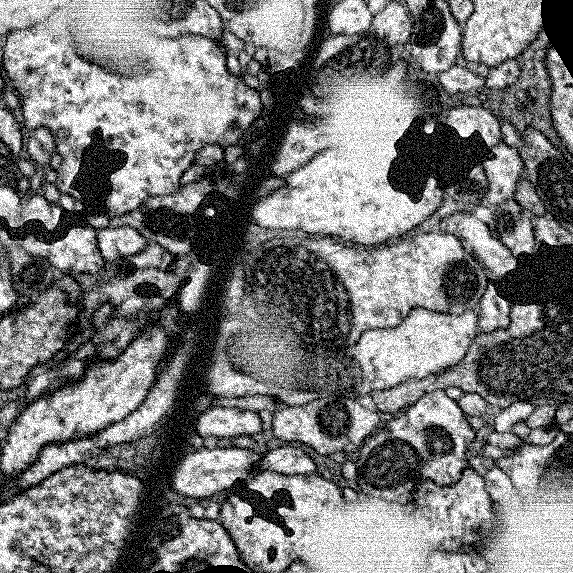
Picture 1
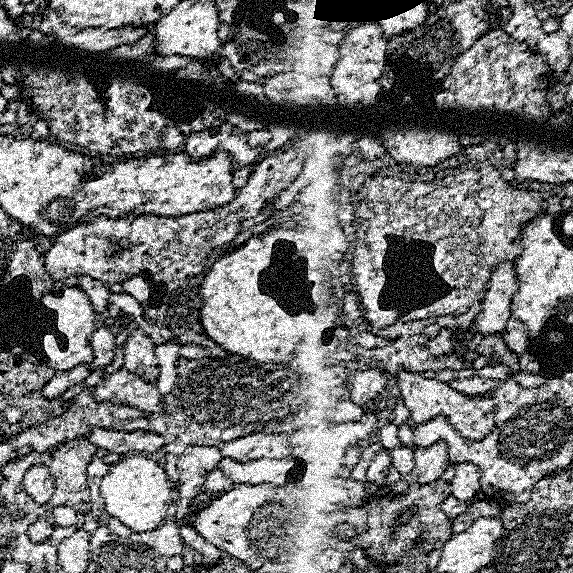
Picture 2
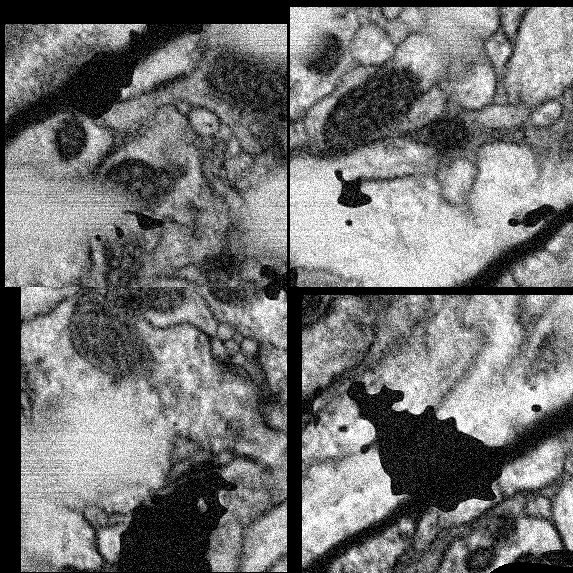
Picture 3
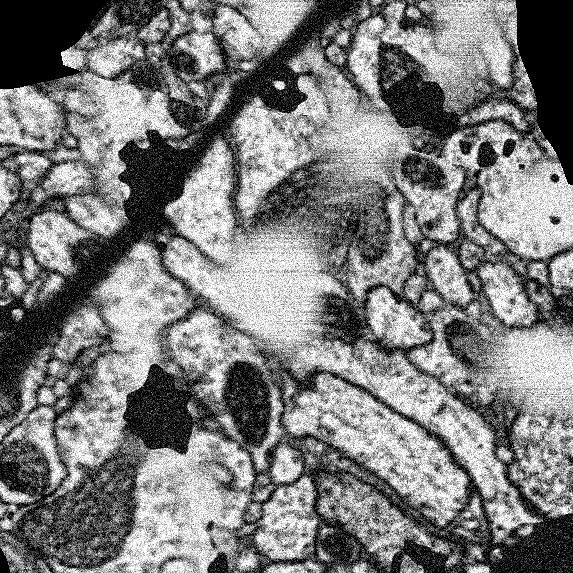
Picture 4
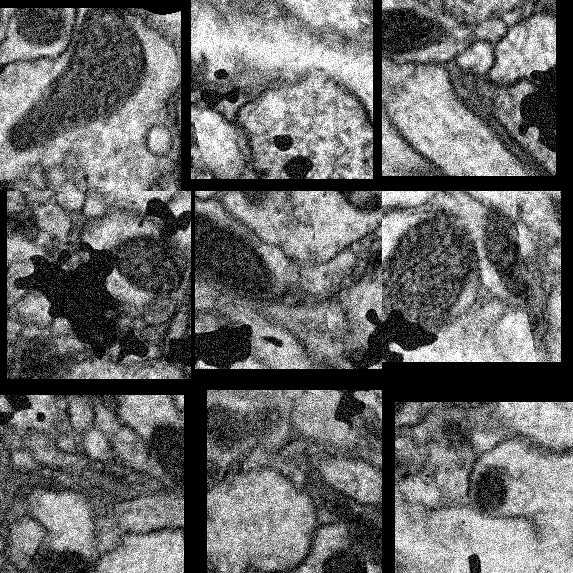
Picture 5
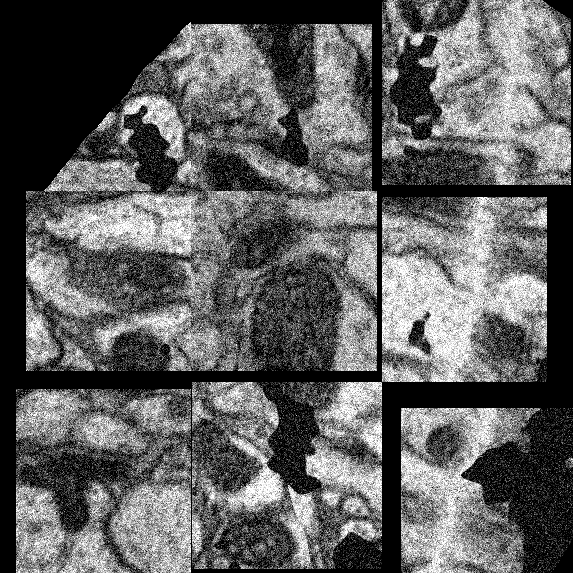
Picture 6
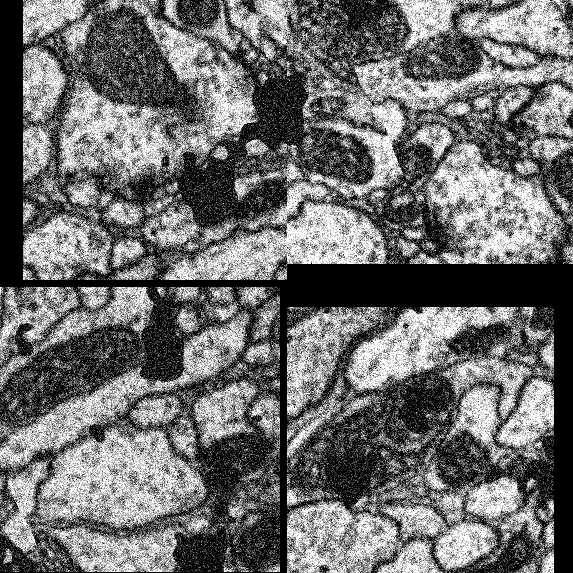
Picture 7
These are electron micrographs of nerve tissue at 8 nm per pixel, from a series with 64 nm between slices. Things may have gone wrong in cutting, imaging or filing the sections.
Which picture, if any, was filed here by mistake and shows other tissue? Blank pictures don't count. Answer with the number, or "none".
2

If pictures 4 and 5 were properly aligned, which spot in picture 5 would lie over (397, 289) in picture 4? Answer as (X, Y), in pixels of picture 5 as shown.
(507, 349)

